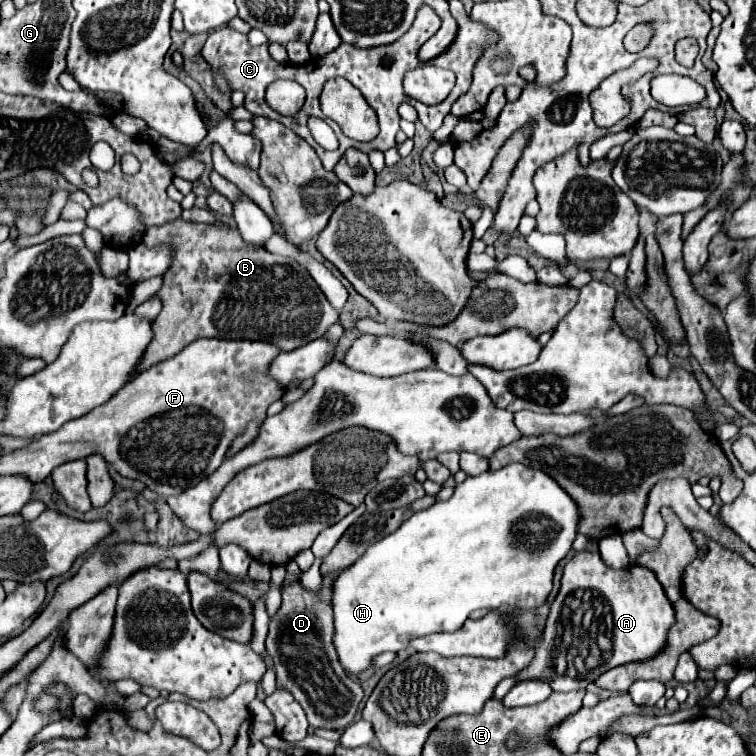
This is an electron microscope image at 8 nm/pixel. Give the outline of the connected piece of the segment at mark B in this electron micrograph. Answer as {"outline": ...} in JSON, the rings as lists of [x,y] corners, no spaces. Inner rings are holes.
{"outline":[[[177,219],[163,227],[149,227],[143,243],[149,247],[173,245],[173,265],[163,275],[163,287],[157,293],[163,309],[151,323],[153,339],[131,379],[147,367],[177,355],[201,337],[261,339],[277,345],[281,351],[293,351],[323,337],[337,323],[337,311],[311,279],[305,265],[247,245],[237,229],[223,223],[209,225]]]}

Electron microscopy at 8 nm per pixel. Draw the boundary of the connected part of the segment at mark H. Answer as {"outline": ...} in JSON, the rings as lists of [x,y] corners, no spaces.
{"outline":[[[511,463],[499,471],[485,471],[481,475],[467,477],[463,483],[459,483],[455,487],[453,495],[447,501],[435,503],[425,511],[413,513],[395,533],[391,533],[385,539],[371,545],[349,569],[341,571],[335,577],[335,581],[331,585],[331,591],[333,591],[331,607],[333,607],[333,615],[335,615],[335,647],[337,647],[341,665],[345,667],[347,673],[361,673],[371,665],[371,659],[375,655],[385,653],[385,651],[397,653],[397,651],[405,649],[409,645],[409,641],[415,637],[431,635],[435,631],[457,631],[465,623],[469,613],[473,613],[477,609],[497,609],[501,605],[523,607],[523,609],[539,607],[551,591],[551,579],[553,579],[555,565],[571,549],[571,543],[577,535],[577,521],[579,521],[579,511],[577,511],[577,505],[573,503],[573,499],[547,473],[543,473],[539,469],[525,467],[523,463]]]}

